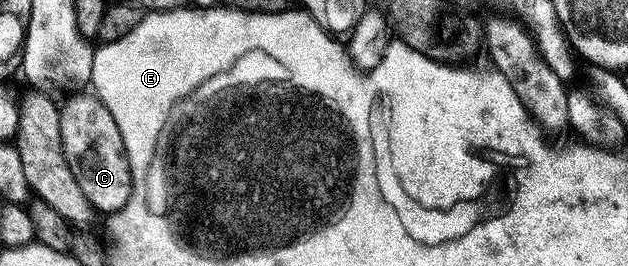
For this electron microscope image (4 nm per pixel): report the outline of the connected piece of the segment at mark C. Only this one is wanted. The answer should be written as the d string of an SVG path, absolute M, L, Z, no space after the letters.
M74 92L67 98L70 99L66 103L63 101L60 106L60 140L64 144L68 168L72 168L76 184L80 184L84 196L94 205L95 211L102 213L103 210L106 216L115 214L128 204L134 187L120 128L116 128L112 112L104 108L97 94Z

